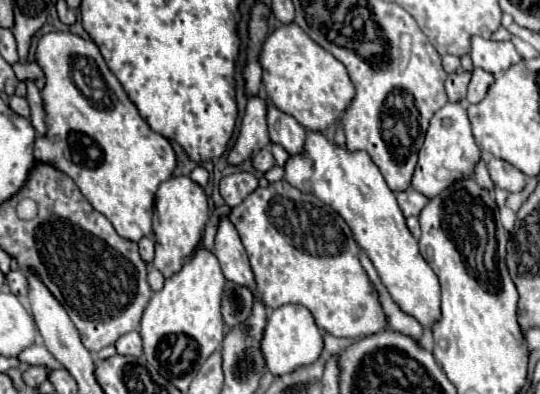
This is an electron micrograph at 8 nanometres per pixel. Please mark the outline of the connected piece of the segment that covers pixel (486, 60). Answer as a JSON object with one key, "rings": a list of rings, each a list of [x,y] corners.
{"rings":[[[471,37],[471,59],[473,59],[473,67],[485,69],[493,75],[503,73],[505,69],[509,69],[513,63],[519,63],[521,57],[515,51],[511,41],[491,41],[491,39],[483,39],[483,37]]]}

